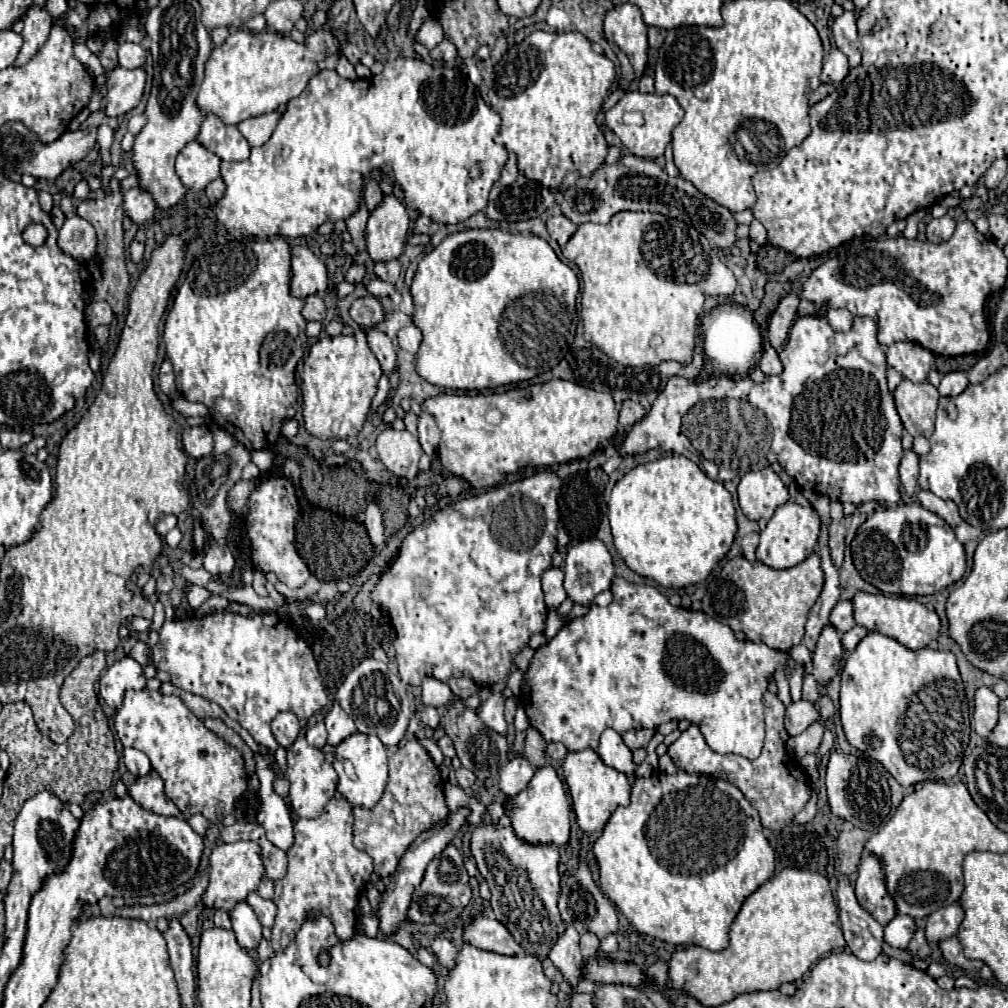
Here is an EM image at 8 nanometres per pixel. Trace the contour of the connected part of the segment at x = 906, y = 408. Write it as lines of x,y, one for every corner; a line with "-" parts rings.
910,380
900,382
900,386
894,390
894,400
904,430
908,434
930,436
934,432
938,398
940,398
938,390
930,382
922,384
914,384

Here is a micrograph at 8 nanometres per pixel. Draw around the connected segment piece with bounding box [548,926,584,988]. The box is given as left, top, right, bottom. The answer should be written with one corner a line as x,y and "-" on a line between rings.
568,926
566,932
564,932
564,936
558,938
558,942
554,944
554,948
548,954
548,958
552,960
552,964
560,970
560,974
568,980
568,984
572,988
576,988
578,982
584,978
582,976
584,958
580,954
578,940
580,940
580,934
572,926

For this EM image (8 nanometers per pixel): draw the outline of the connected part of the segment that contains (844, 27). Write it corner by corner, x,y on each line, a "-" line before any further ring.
844,12
842,16
834,18
834,24
832,24
832,38
834,38
834,44
836,48
840,48
848,60
850,60
850,66
858,66
860,64
860,40
858,40
858,34
856,34
856,16
854,12

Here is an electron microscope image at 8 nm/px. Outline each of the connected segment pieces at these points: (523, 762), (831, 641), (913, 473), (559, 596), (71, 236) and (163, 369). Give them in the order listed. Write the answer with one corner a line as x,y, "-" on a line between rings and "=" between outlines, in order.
518,756
518,758
512,758
500,770
500,782
498,784
506,796
516,796
518,792
522,792
528,786
532,776
534,776
534,766
524,756
=
826,624
818,638
816,650
812,654
812,662
814,662
812,674
818,680
818,684
828,684
838,674
840,660
842,660
840,634
830,624
=
904,452
900,462
900,480
908,496
914,496
918,492
918,456
916,452
=
548,568
542,574
542,590
546,596
548,608
558,608
566,600
566,590
564,590
562,582
564,582
562,568
=
80,216
66,218
58,236
60,248
78,262
86,262
96,254
96,232
90,222
=
168,360
162,362
160,366
160,374
158,374
158,386
160,390
166,394
166,396
178,396
178,390
176,390
176,384
174,384
174,370
172,370
172,364

